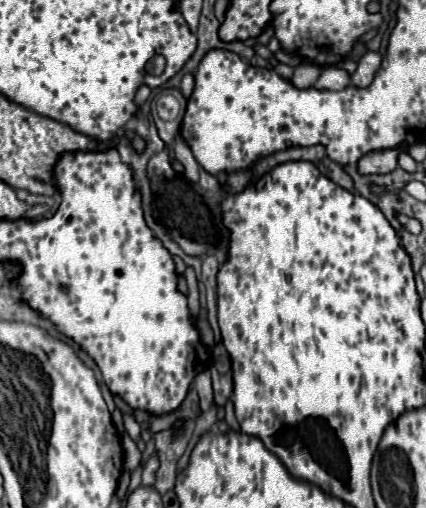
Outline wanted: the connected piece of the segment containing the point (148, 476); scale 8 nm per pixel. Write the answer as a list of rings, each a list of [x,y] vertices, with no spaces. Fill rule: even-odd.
[[[154,453],[154,455],[144,463],[144,469],[142,469],[142,485],[154,485],[158,467],[160,467],[160,461],[158,461],[158,455]]]

